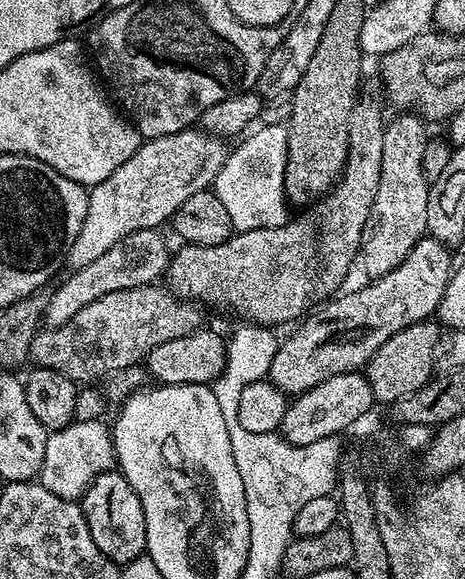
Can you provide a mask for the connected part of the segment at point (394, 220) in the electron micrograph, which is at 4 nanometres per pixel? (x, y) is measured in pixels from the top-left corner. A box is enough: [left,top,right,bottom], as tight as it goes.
[359,113,431,280]

